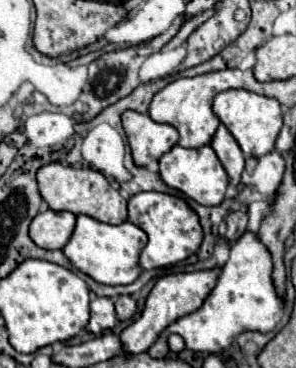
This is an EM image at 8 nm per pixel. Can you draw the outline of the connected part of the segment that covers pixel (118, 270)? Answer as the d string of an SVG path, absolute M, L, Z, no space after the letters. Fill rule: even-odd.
M79 215L75 231L69 243L63 247L67 259L85 275L103 285L129 285L133 283L143 267L139 265L139 253L147 243L147 235L133 223L125 221L121 225L101 223L89 215Z

